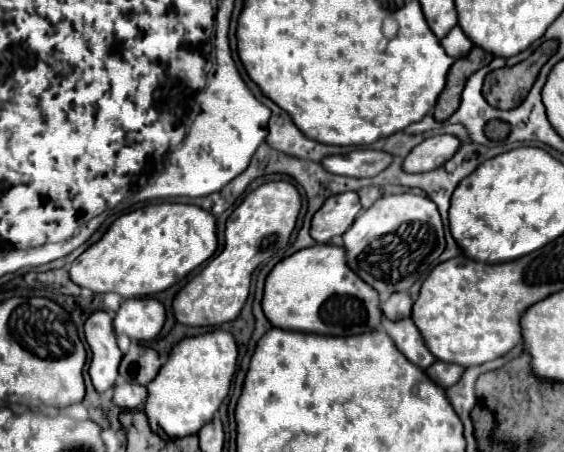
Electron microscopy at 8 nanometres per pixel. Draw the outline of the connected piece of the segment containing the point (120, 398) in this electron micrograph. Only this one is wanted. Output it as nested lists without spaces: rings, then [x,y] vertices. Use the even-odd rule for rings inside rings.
[[[118,381],[114,385],[112,401],[122,409],[140,409],[144,399],[146,399],[146,387],[144,385],[132,385],[126,381]]]

